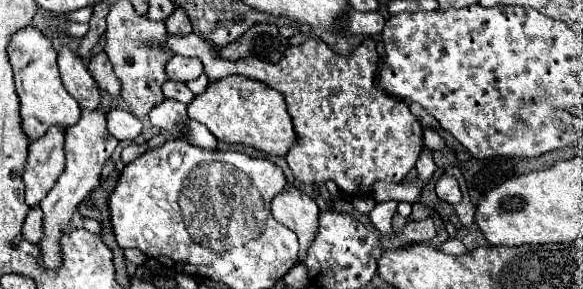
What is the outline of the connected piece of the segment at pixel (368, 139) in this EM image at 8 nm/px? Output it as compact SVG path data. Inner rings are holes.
M186 34L186 36L182 36L182 38L176 38L176 36L168 36L168 40L166 40L166 48L168 50L172 50L174 54L180 54L180 56L196 56L196 58L200 58L202 60L202 64L204 64L204 72L208 74L208 78L210 80L220 80L220 78L226 78L226 76L232 76L232 74L238 74L238 76L248 76L248 78L252 78L252 80L260 80L260 82L266 82L268 86L272 86L272 88L276 88L278 92L282 92L284 94L284 98L286 98L286 104L288 104L288 114L292 116L292 120L294 120L294 130L296 130L296 134L298 134L298 144L288 152L288 156L286 156L286 162L288 162L288 166L290 166L290 170L294 172L294 178L298 180L298 182L302 182L302 184L326 184L328 180L332 180L342 192L346 192L346 194L350 194L350 196L372 196L372 192L374 192L374 184L378 182L378 180L382 180L382 182L400 182L402 180L402 174L408 174L410 170L412 170L412 162L416 162L418 160L418 154L420 154L420 150L422 150L422 126L418 124L418 120L416 120L416 116L410 112L410 108L408 108L408 104L402 100L402 98L396 98L396 96L388 96L388 92L386 90L380 90L380 86L376 84L376 68L378 68L378 54L376 54L376 44L374 44L374 40L372 38L366 38L348 58L344 58L344 56L338 56L338 54L334 54L318 36L312 36L312 38L308 38L308 40L304 40L302 44L298 44L298 46L292 46L292 48L288 48L286 50L286 54L282 56L282 60L280 62L276 62L276 64L272 64L272 62L264 62L264 60L258 60L258 58L242 58L242 60L236 60L236 62L228 62L228 60L222 60L222 58L218 58L218 50L214 48L214 46L210 46L206 40L202 40L202 38L198 38L196 34Z

